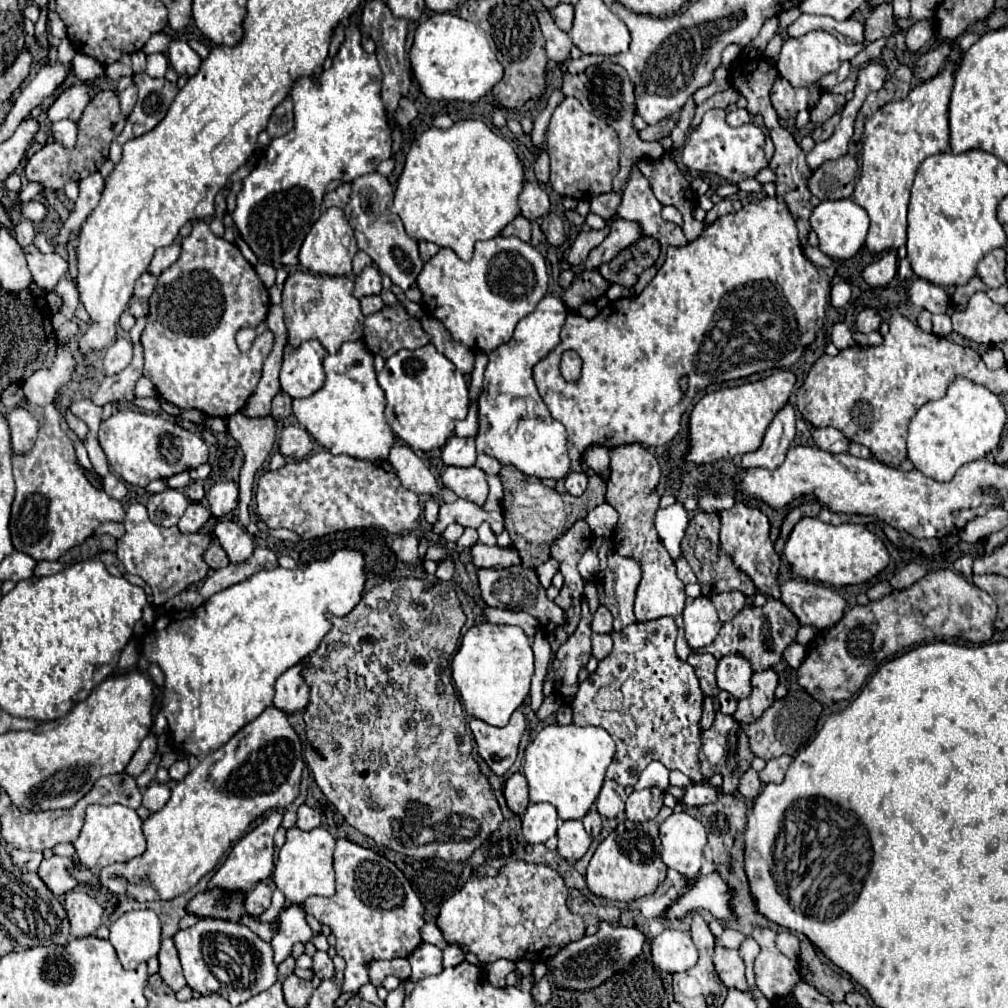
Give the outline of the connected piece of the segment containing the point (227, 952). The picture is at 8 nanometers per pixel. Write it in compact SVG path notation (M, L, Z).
M201 918L195 926L179 930L173 940L179 950L187 984L199 994L221 992L221 996L227 998L233 1006L239 1006L253 994L271 988L279 980L271 946L243 924Z

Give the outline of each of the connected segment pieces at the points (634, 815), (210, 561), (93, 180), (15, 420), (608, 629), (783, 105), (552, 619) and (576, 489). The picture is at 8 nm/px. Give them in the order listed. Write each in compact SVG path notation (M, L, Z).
M647 788L647 790L635 790L627 798L625 814L633 822L647 822L657 816L657 812L663 806L663 792L659 788Z
M211 534L211 544L209 544L209 548L205 550L203 560L207 562L207 566L209 566L211 570L217 570L217 568L223 568L223 566L229 564L229 562L227 562L227 554L225 554L225 550L223 550L223 546L219 544L219 540L217 540L215 534Z
M99 172L87 176L87 178L83 178L79 182L79 198L75 200L75 206L73 206L69 218L61 224L61 228L55 234L55 244L57 246L65 246L71 232L77 230L85 222L89 212L99 204L103 186L105 186L105 180L103 180L103 176Z
M13 408L7 414L9 430L11 430L11 446L15 454L27 454L37 438L39 422L27 408Z
M605 606L597 608L593 622L591 622L591 630L597 634L611 634L613 632L613 616Z
M777 78L771 90L771 102L773 108L777 110L779 118L787 120L787 118L795 118L799 108L809 108L813 106L819 98L819 94L813 94L817 86L809 86L809 88L793 88L785 78Z
M523 566L479 568L477 570L477 578L479 578L481 598L485 600L487 606L513 610L513 612L517 612L517 610L527 612L527 614L535 616L541 622L541 626L547 628L549 632L555 630L559 624L563 624L563 610L547 598L545 588L539 584L539 578L537 578L537 574L531 568L523 568Z
M571 472L565 476L565 488L571 496L581 496L587 488L587 474L583 472Z

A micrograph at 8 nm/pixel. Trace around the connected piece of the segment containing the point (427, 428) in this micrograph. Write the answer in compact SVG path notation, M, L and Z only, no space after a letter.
M433 344L417 350L399 350L377 376L385 392L385 416L393 432L413 450L443 448L455 432L455 422L467 418L469 386L465 376Z

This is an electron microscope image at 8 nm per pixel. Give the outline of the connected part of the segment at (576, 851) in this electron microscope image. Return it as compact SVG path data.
M581 820L563 822L557 830L557 836L559 836L557 852L569 862L577 862L591 846L591 836L585 832Z

